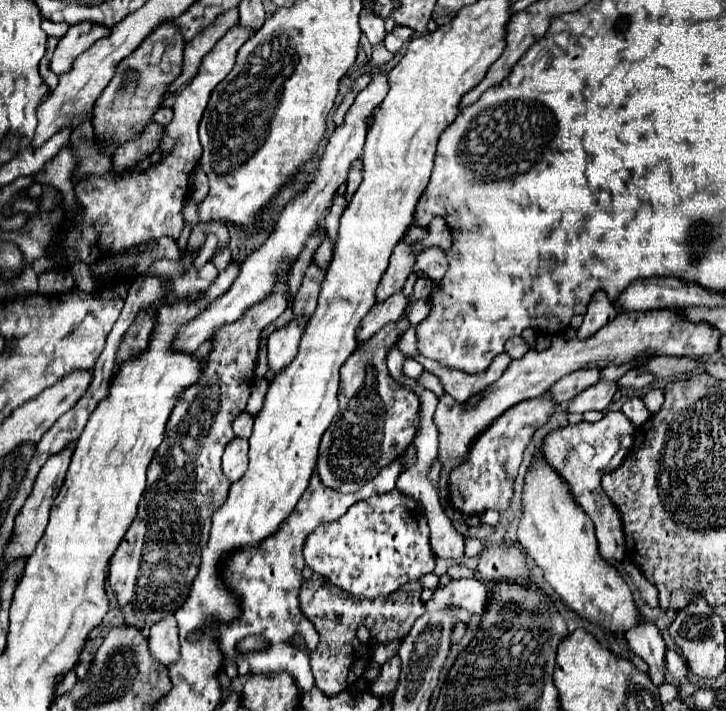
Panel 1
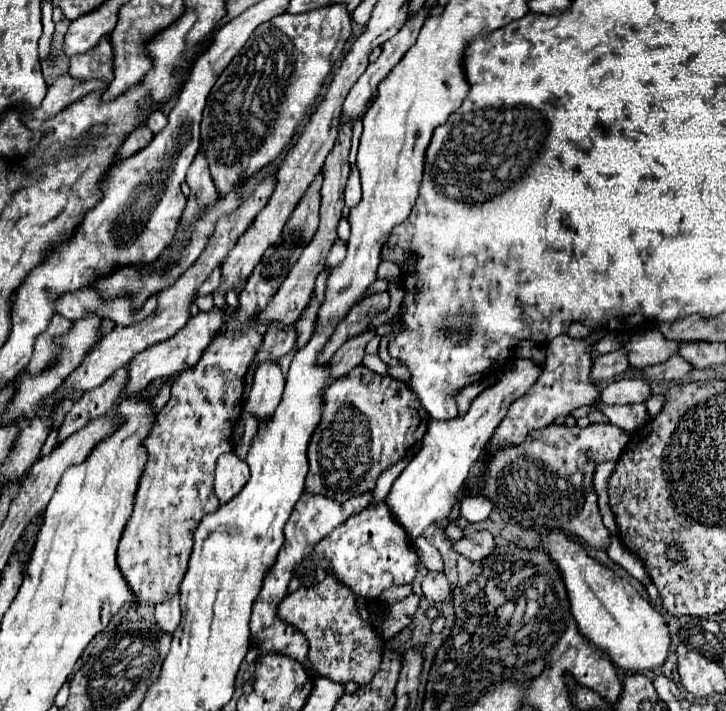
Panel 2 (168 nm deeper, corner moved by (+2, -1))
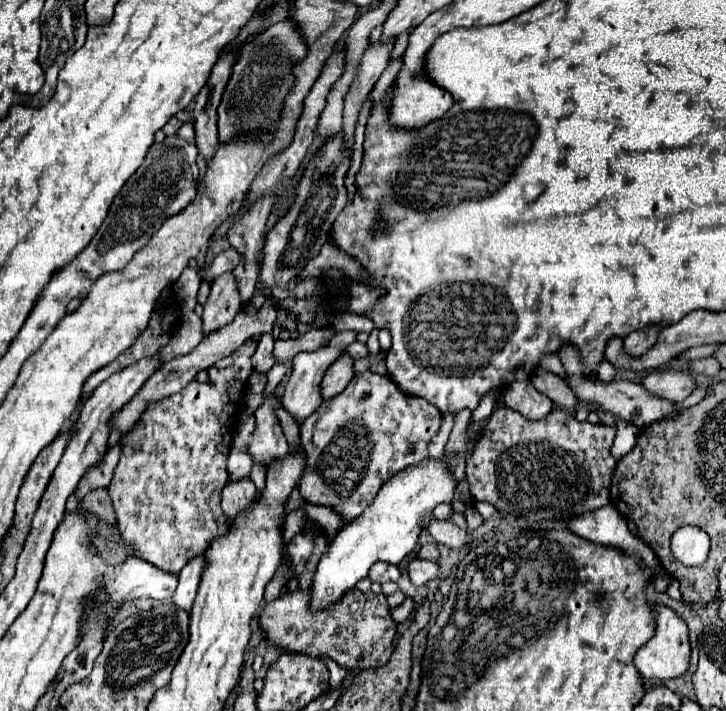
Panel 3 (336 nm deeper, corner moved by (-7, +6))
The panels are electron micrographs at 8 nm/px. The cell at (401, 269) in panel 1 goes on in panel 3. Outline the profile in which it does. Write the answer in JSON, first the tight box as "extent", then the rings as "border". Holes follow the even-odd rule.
{"extent":[282,332,356,424],"border":[[[342,332],[342,334],[334,334],[330,344],[324,346],[322,350],[314,350],[314,352],[300,352],[296,354],[294,362],[292,362],[292,374],[286,382],[286,390],[282,394],[282,406],[286,412],[290,412],[290,416],[296,420],[296,424],[302,424],[320,404],[322,404],[322,394],[320,394],[320,382],[322,376],[326,374],[328,366],[342,354],[342,350],[354,342],[356,332]]]}

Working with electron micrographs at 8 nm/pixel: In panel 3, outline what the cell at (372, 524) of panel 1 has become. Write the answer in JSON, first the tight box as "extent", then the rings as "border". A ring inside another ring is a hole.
{"extent":[370,562,400,584],"border":[[[378,562],[372,566],[370,570],[370,580],[372,582],[378,582],[378,584],[384,584],[384,582],[396,582],[400,578],[400,570],[398,566],[394,564],[386,564],[386,562]]]}

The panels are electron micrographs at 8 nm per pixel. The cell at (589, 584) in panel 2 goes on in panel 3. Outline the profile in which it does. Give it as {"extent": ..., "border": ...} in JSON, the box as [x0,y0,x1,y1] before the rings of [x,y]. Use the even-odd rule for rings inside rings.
{"extent":[633,606,690,684],"border":[[[656,606],[656,634],[652,636],[652,640],[648,644],[644,644],[636,656],[633,658],[633,664],[644,680],[648,679],[650,684],[660,684],[664,680],[672,680],[672,678],[680,678],[686,670],[688,670],[688,662],[690,662],[690,642],[688,642],[688,630],[686,630],[686,622],[676,616],[674,610],[666,608],[666,606]]]}

